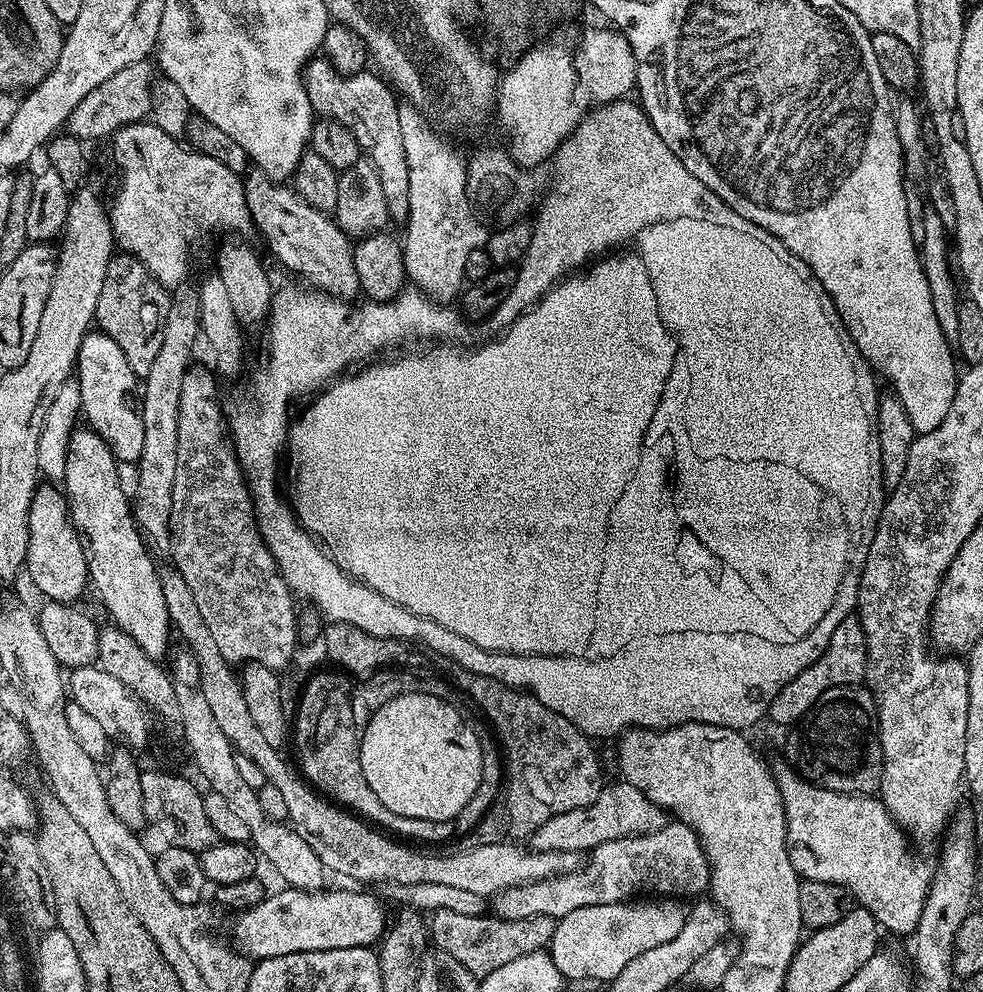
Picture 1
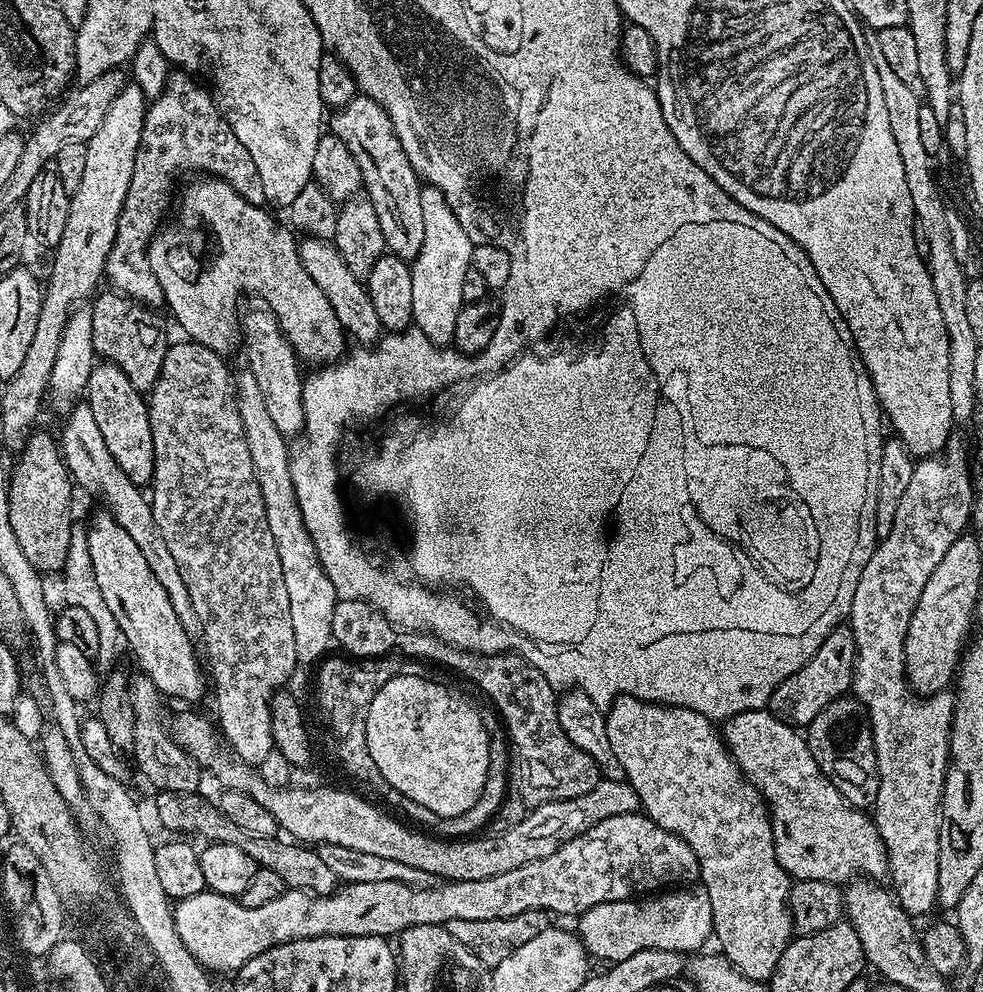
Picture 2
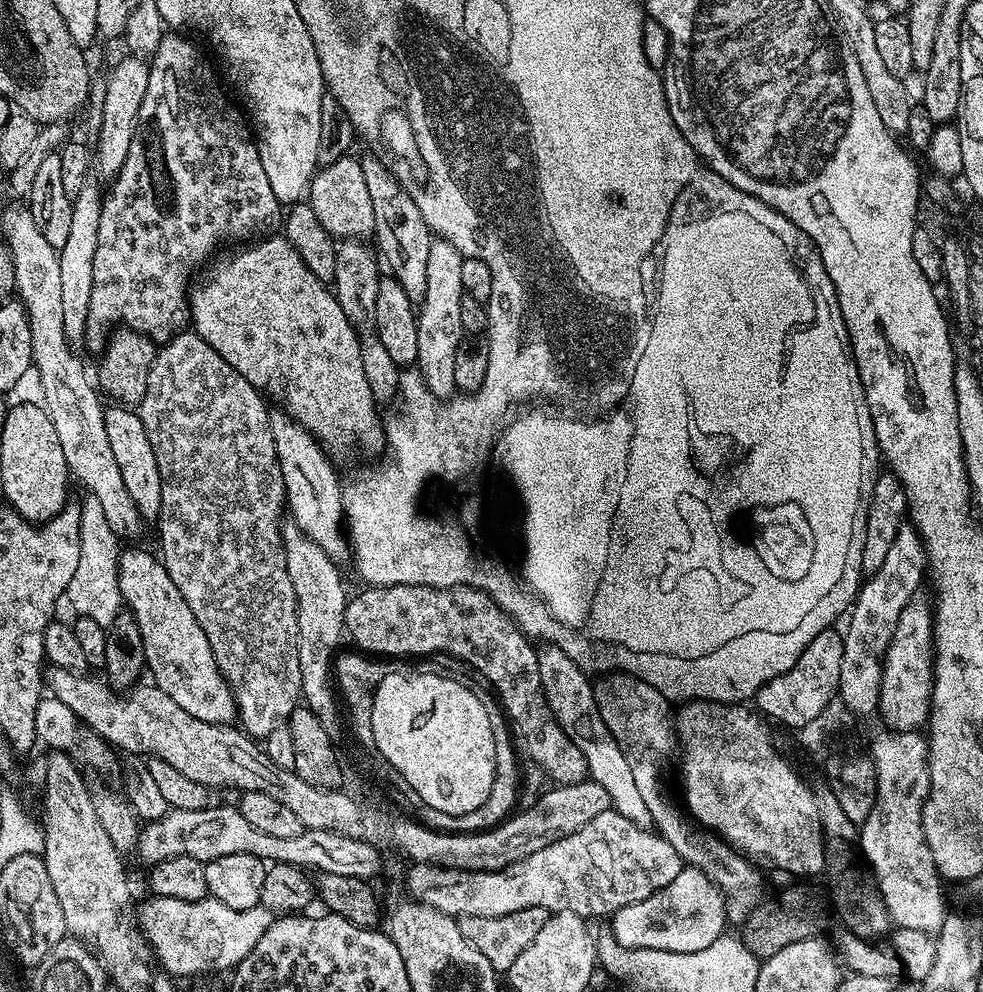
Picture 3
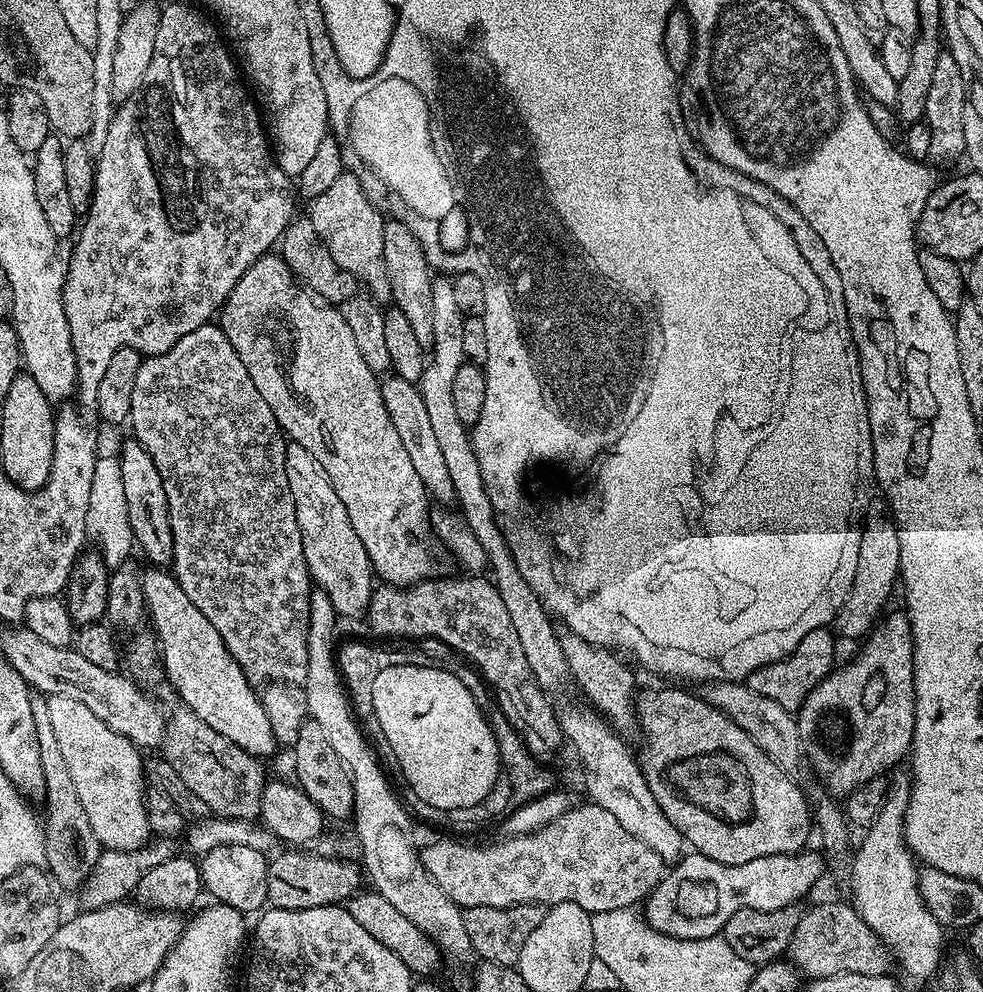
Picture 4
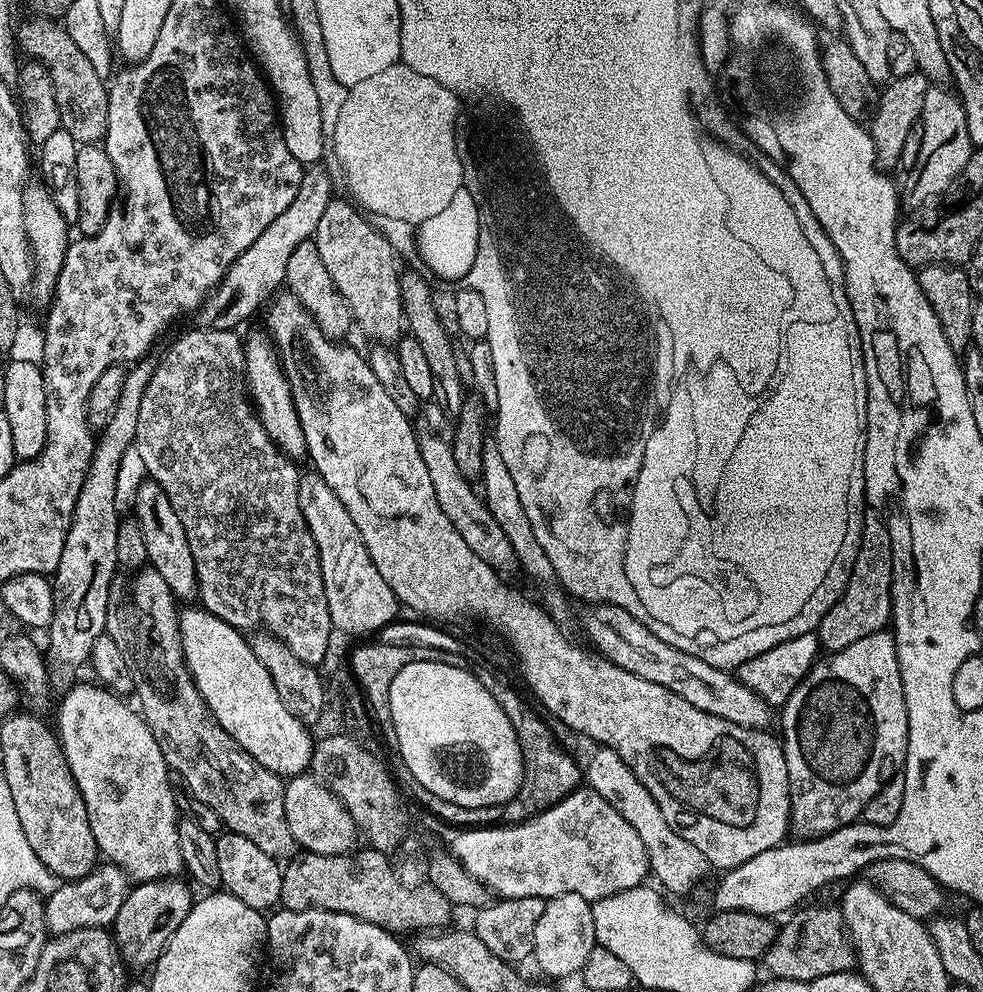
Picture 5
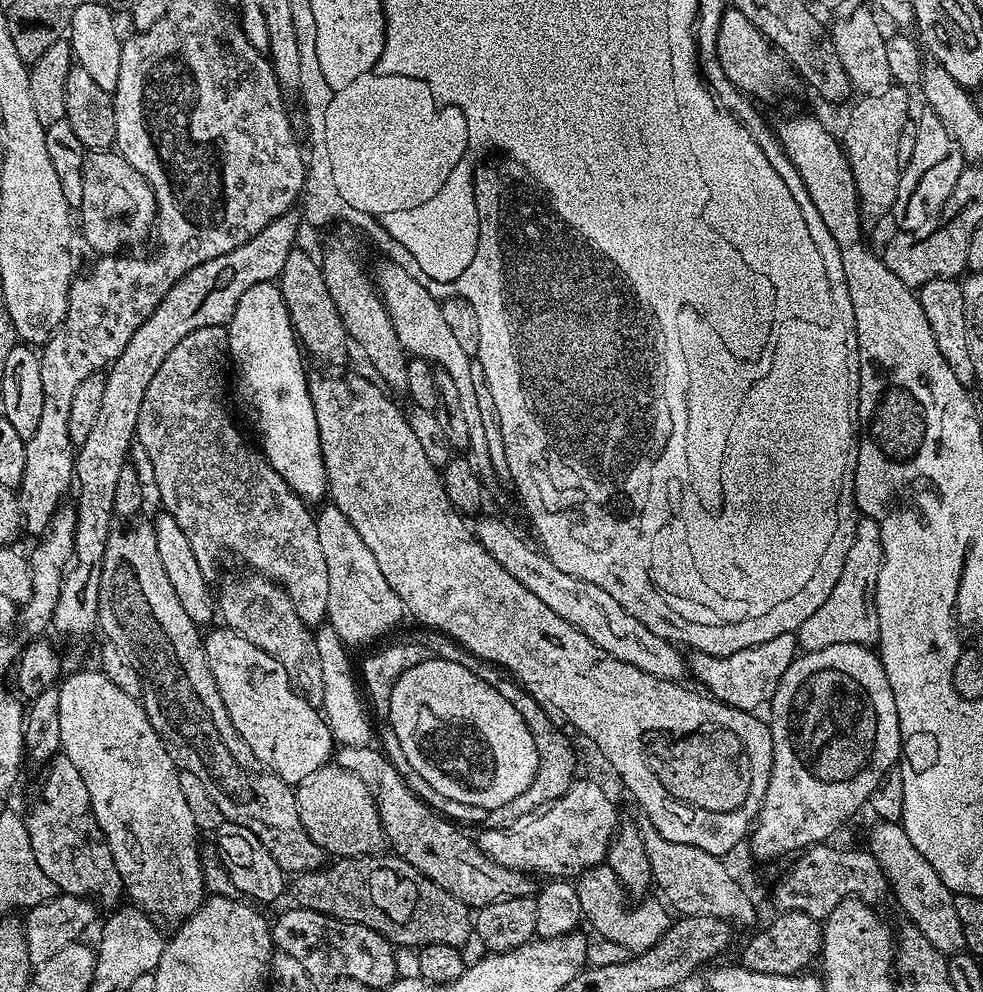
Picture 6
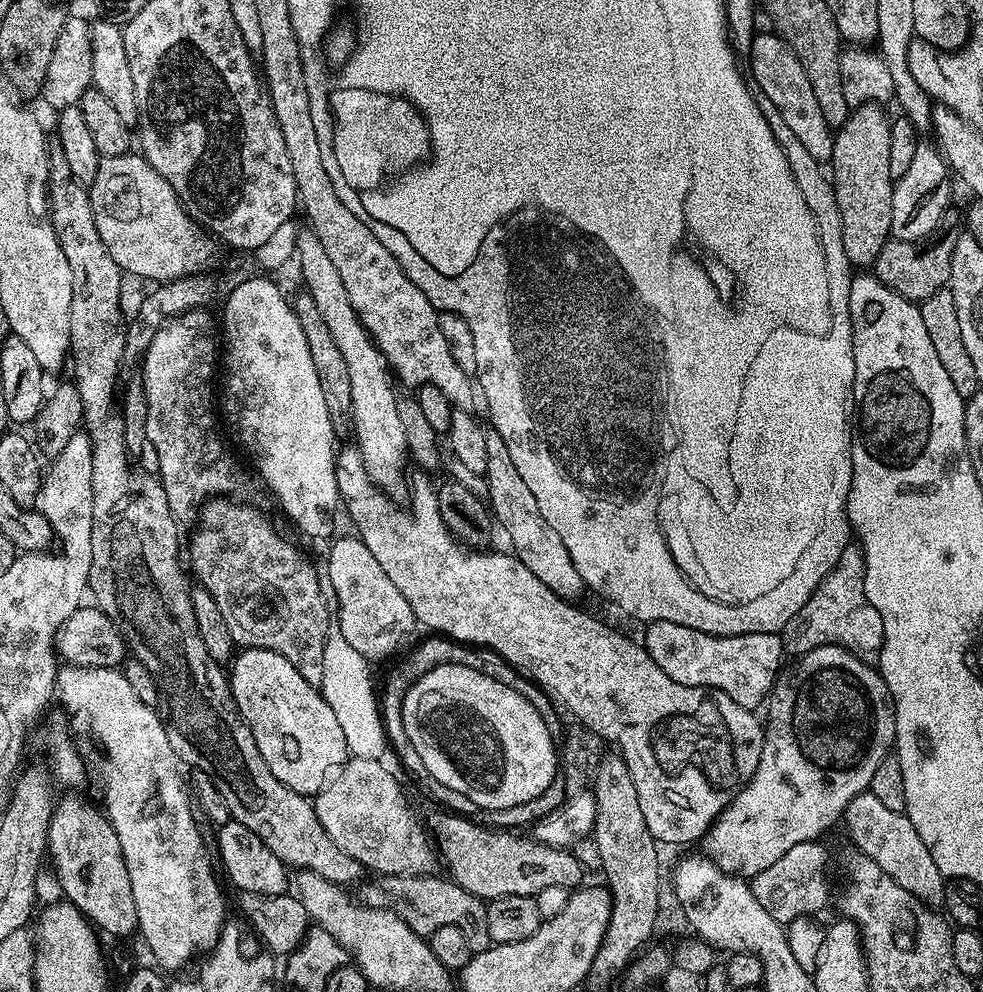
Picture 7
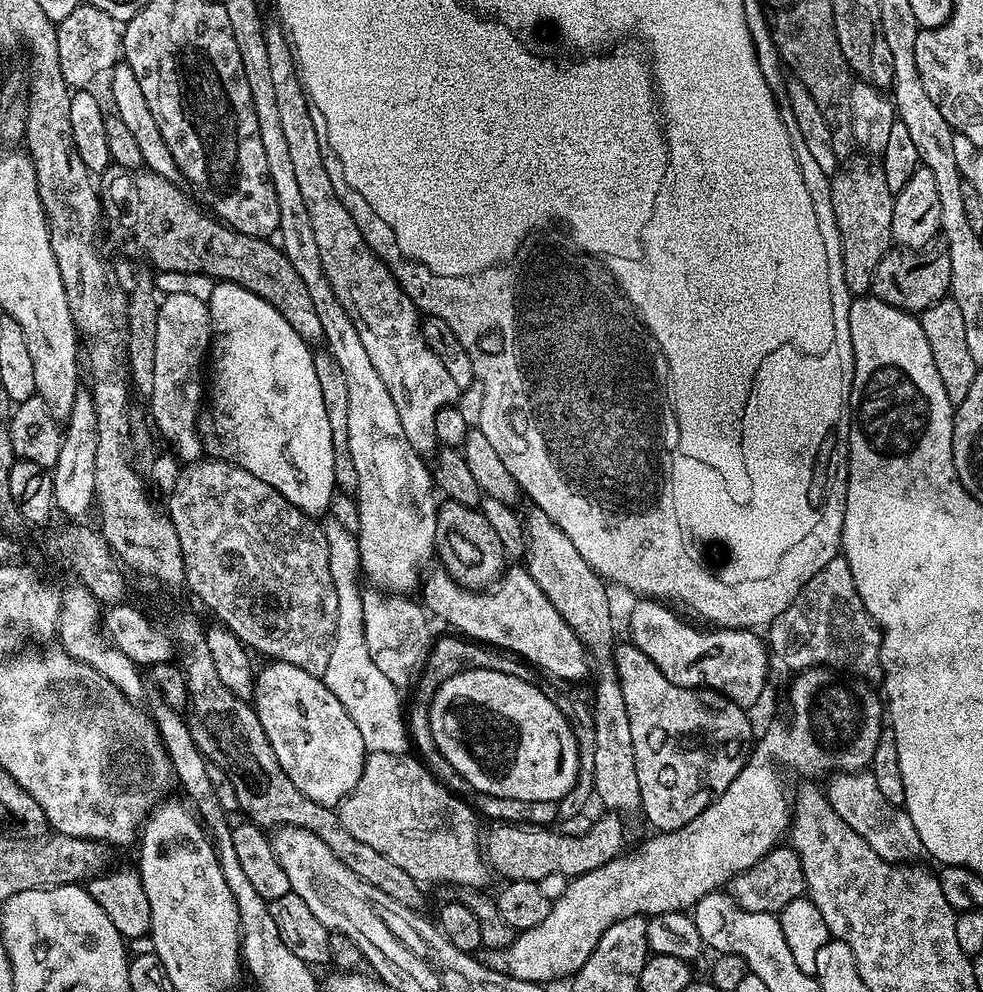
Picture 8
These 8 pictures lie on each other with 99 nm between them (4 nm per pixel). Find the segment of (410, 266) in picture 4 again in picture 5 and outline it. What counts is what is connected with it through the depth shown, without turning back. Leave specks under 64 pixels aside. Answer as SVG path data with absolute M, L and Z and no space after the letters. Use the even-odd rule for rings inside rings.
M411 270L401 271L400 289L402 290L402 310L404 311L404 323L407 331L422 346L422 351L430 361L430 374L434 374L435 399L449 414L459 412L464 401L466 389L460 381L460 368L456 365L456 352L452 349L452 340L440 321L440 312L432 301L432 288L425 277Z

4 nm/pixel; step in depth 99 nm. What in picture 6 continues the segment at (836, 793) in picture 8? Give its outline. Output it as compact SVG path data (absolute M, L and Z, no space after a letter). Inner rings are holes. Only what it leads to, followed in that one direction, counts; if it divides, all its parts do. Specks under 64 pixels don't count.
M876 822L873 825L866 848L885 872L885 878L894 889L894 896L896 892L897 902L908 915L907 919L915 928L922 930L926 940L938 951L945 954L965 951L962 922L958 919L958 910L954 910L956 896L948 889L946 882L942 882L934 866L930 866L930 862L914 850L914 842L906 838L903 824Z

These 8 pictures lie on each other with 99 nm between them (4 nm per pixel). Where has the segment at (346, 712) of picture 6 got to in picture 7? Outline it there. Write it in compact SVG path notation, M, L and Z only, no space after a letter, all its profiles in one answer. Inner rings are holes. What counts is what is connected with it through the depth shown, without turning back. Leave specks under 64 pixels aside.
M332 618L328 621L326 646L323 647L322 682L319 687L323 696L326 698L327 705L337 717L338 726L342 729L342 734L346 737L346 744L349 753L354 758L370 758L371 760L383 759L388 752L386 732L382 722L378 694L372 684L370 674L370 662L365 657L354 650L354 646L346 641L342 635L341 624Z

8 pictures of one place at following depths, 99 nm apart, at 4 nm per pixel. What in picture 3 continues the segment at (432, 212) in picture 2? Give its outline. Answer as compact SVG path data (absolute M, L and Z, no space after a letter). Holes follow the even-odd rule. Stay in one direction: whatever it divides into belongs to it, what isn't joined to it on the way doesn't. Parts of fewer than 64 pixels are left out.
M441 238L433 239L430 246L430 262L426 262L426 294L418 304L418 358L416 364L424 385L433 397L448 396L457 391L454 382L454 357L458 354L458 346L466 339L462 326L462 298L466 295L462 286L462 262L465 257L450 243Z

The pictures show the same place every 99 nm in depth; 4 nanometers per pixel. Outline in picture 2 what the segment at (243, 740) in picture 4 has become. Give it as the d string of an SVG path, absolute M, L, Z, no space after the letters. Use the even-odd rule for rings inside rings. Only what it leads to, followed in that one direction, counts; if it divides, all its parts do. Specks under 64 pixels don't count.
M99 510L92 516L92 521L87 521L86 527L88 529L88 541L90 542L90 560L94 562L94 576L98 578L98 588L102 590L102 596L106 598L106 606L110 606L110 614L114 614L114 618L118 618L118 626L120 627L120 635L123 643L128 644L130 651L136 655L136 664L141 673L147 675L157 690L165 697L173 696L176 700L200 700L204 696L204 680L206 684L206 676L200 673L200 664L196 661L196 648L193 637L186 634L186 630L182 630L182 622L178 622L178 614L174 614L174 606L170 604L170 598L166 596L166 590L162 590L162 582L158 582L158 578L154 576L153 571L150 570L146 558L142 558L142 550L138 550L138 546L130 538L130 534L126 534L126 530L122 530L122 526L118 526L118 522L114 522L114 518L108 515L107 511Z

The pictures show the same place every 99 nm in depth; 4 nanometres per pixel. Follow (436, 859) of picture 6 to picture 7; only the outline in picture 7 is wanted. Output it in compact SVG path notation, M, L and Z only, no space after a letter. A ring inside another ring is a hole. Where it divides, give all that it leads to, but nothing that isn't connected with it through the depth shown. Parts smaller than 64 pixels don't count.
M437 811L426 820L426 824L434 837L439 855L440 852L444 855L444 864L448 867L447 875L458 886L470 890L470 894L479 896L485 902L503 896L536 897L542 890L546 890L546 886L562 886L572 890L581 883L582 867L580 857L575 851L543 844L531 835L516 836L520 834L489 827L483 822L475 824L476 820L467 815Z

